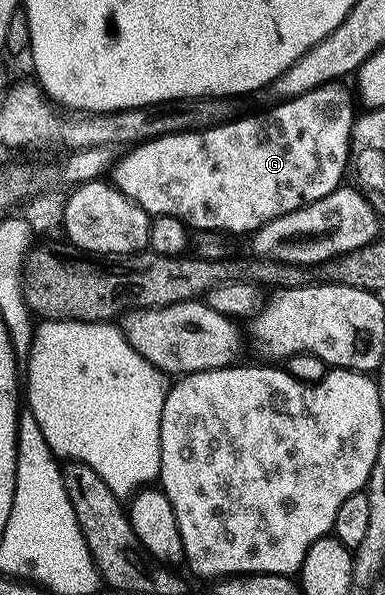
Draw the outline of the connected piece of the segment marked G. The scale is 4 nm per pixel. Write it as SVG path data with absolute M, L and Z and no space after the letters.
M330 84L321 86L318 90L300 94L298 98L287 98L278 101L276 104L273 104L273 107L262 118L241 118L241 116L237 116L228 122L222 123L220 126L213 126L209 129L186 130L185 133L167 134L161 138L153 138L142 142L140 145L134 145L132 148L126 149L124 151L126 154L121 159L118 157L114 161L111 169L111 181L119 192L123 192L123 196L127 196L132 202L139 204L151 216L158 214L175 216L179 220L183 220L185 225L194 231L222 230L230 236L245 233L245 235L248 235L250 232L258 230L260 226L266 226L272 218L278 218L287 212L306 206L309 202L319 200L342 185L344 178L341 177L344 176L345 170L347 174L347 167L351 162L349 137L353 134L353 119L355 117L353 100L355 104L354 95L349 95L349 90L345 87L345 84Z

